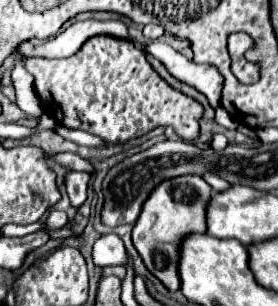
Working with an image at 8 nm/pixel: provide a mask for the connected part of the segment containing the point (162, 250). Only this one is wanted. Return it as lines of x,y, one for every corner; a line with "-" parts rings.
187,174
161,182
151,196
145,200
143,210
133,226
133,244
141,254
145,266
155,274
169,290
179,288
179,260
181,244
189,234
205,234
207,224
207,204
213,196
213,190
201,176

